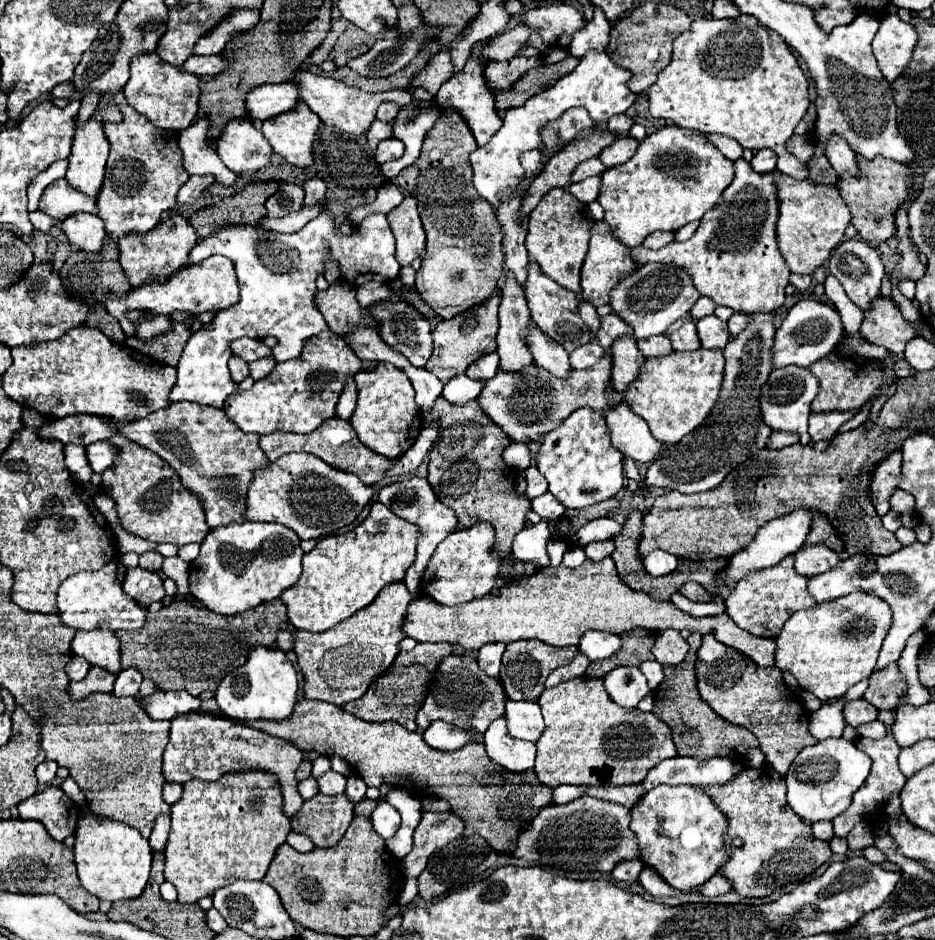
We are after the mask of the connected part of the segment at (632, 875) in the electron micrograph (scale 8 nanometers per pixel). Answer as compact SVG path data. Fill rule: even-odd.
M627 859L627 861L617 863L617 865L615 865L615 871L611 871L611 875L613 875L615 881L633 883L633 881L637 881L641 869L643 869L641 859Z

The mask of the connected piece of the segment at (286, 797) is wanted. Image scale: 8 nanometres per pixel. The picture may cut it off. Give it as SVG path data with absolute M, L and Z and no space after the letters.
M203 713L189 717L179 717L171 721L171 739L163 755L163 775L173 783L187 783L191 779L217 781L225 773L239 771L267 771L279 777L283 791L283 809L287 815L295 815L302 807L304 799L298 792L298 781L295 777L297 767L305 761L305 753L295 745L267 735L263 731L251 729L243 723L223 719L219 713Z

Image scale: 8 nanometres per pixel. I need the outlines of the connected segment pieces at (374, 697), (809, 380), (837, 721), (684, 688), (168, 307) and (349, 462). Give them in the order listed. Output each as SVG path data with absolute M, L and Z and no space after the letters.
M417 643L415 649L401 651L397 655L395 663L379 679L375 679L375 683L367 689L367 693L357 701L345 703L343 709L365 721L373 721L373 723L395 721L395 723L415 731L417 729L415 715L425 701L431 677L435 675L441 659L451 655L453 651L455 651L455 645L451 645L451 643Z
M795 365L773 369L769 381L761 387L761 411L763 411L765 423L773 431L795 431L795 433L799 433L800 443L808 445L811 441L808 432L811 401L815 399L817 393L819 393L819 381L809 369L795 367Z
M867 679L855 687L851 687L839 701L835 703L825 703L821 705L815 713L811 713L811 725L809 731L813 737L817 737L819 741L829 739L829 737L841 737L843 727L845 727L845 719L843 719L843 709L851 699L859 699L863 697L863 691L867 689Z
M693 633L687 641L689 641L689 653L685 661L679 665L665 667L665 679L655 689L653 715L671 727L677 755L687 755L693 759L733 757L735 761L743 761L749 749L759 747L759 741L751 731L723 721L707 703L701 701L697 693L697 679L695 679L695 661L697 661L697 651L701 647L701 635Z
M211 255L201 263L185 267L175 277L169 277L163 283L151 283L151 285L131 289L123 297L109 295L105 301L105 307L121 325L125 325L127 321L125 313L131 309L155 311L159 315L171 315L175 311L181 311L181 313L191 313L189 317L195 317L199 313L217 315L219 311L233 307L237 301L239 301L239 285L237 285L237 273L235 273L233 261L229 261L223 255Z
M329 419L327 423L323 423L323 427L307 433L307 435L299 435L299 433L271 433L271 435L263 435L261 437L261 447L265 451L265 455L269 457L269 461L279 459L281 455L293 453L293 451L303 451L303 453L311 453L319 459L323 459L325 463L329 463L335 469L347 471L357 475L365 485L375 485L377 481L383 479L385 471L395 463L389 459L383 459L381 455L375 455L371 451L367 451L367 447L363 447L363 443L359 441L359 437L355 435L355 429L351 427L349 421L343 419Z

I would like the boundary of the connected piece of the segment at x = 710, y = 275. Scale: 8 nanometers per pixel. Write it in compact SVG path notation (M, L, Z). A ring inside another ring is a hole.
M739 159L739 161L735 161L733 183L723 191L715 209L711 209L707 215L703 215L701 225L691 239L673 241L659 251L639 247L639 249L631 249L631 253L635 255L637 263L649 263L649 261L675 263L677 267L685 269L691 275L691 281L695 285L695 289L699 291L699 295L711 297L717 305L725 305L725 307L731 307L733 311L747 313L747 315L773 313L779 307L783 307L785 287L789 285L789 275L791 275L791 271L777 247L777 233L775 233L777 219L779 219L779 195L777 195L777 185L775 185L773 175L771 173L761 175L761 173L753 171L749 161Z

